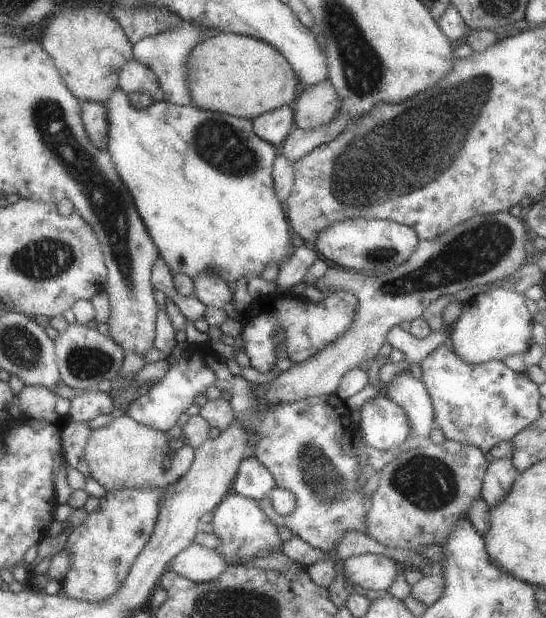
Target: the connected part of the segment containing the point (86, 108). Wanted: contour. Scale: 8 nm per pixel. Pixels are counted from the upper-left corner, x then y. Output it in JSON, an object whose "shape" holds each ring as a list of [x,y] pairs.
{"shape":[[[78,100],[81,109],[81,122],[88,141],[98,149],[107,146],[107,115],[103,103]]]}

